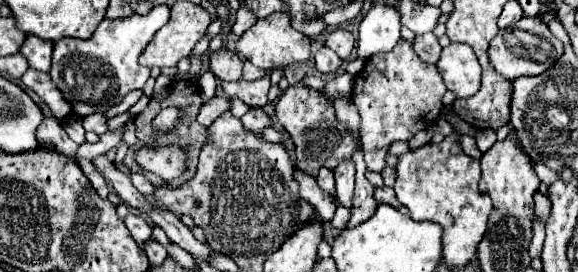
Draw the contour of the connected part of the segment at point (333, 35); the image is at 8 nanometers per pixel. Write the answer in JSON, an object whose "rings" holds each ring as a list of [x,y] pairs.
{"rings":[[[342,28],[332,30],[326,36],[326,46],[332,48],[342,60],[348,60],[350,54],[352,54],[352,48],[354,48],[354,36],[348,30],[342,30]]]}

